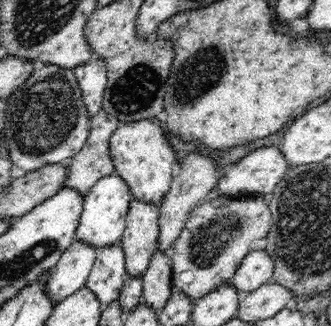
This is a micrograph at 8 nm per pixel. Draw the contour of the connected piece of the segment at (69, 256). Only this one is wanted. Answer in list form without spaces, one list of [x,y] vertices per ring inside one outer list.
[[[75,239],[69,250],[63,251],[47,279],[47,292],[54,301],[59,303],[85,286],[95,265],[97,249],[87,241]]]

